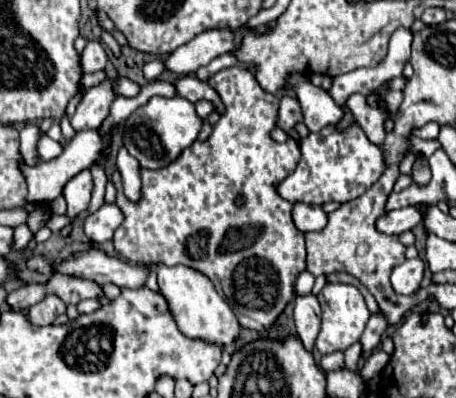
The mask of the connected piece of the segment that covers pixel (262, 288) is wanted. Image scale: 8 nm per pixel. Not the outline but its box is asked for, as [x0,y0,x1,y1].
[111,68,305,332]

